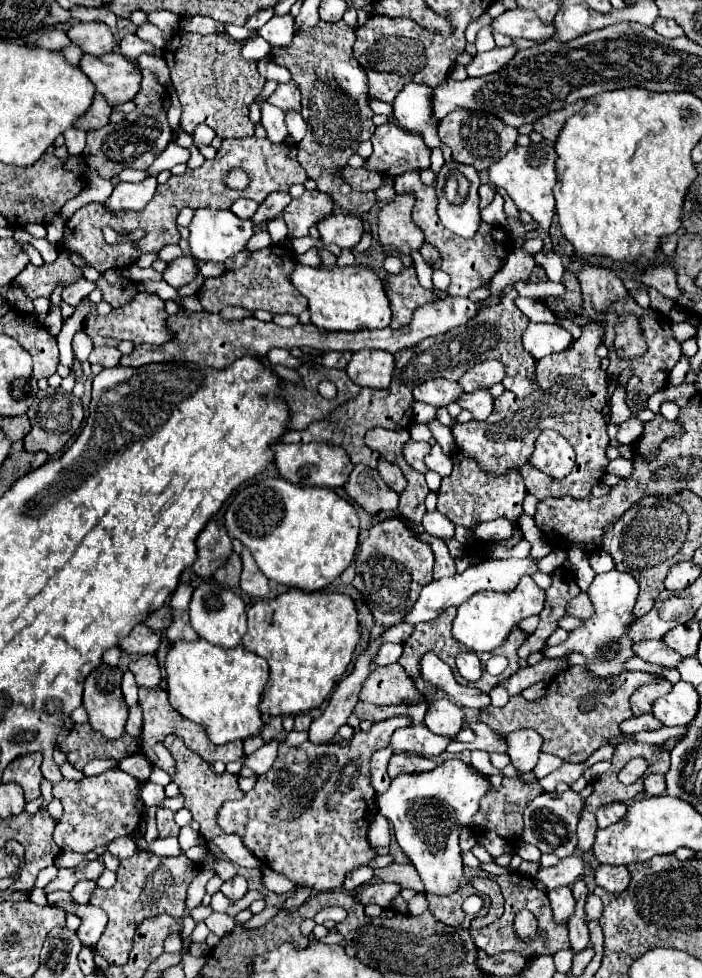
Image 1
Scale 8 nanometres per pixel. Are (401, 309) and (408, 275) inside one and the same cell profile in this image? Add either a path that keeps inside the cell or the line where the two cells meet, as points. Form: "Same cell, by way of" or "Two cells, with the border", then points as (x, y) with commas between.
Same cell, by way of (393, 295)

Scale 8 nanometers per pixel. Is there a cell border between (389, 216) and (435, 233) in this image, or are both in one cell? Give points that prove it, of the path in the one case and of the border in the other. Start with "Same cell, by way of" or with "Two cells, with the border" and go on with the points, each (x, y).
Two cells, with the border (397, 195), (407, 192), (415, 198), (412, 220), (425, 234), (425, 242)

